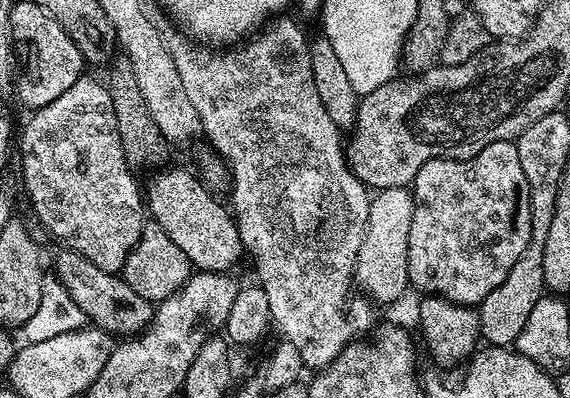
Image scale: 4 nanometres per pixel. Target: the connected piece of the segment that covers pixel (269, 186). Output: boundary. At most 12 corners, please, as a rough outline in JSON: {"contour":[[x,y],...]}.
{"contour":[[309,35],[169,46],[274,330],[322,369],[373,195]]}

